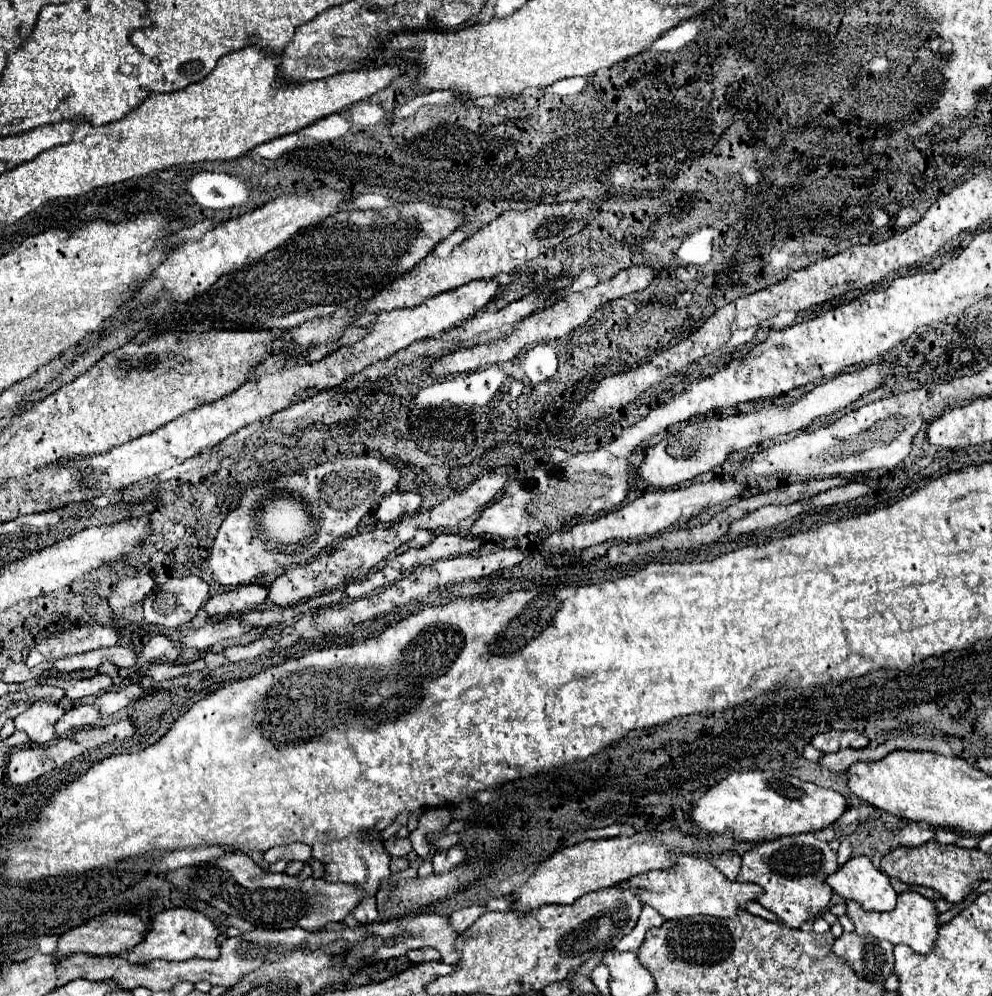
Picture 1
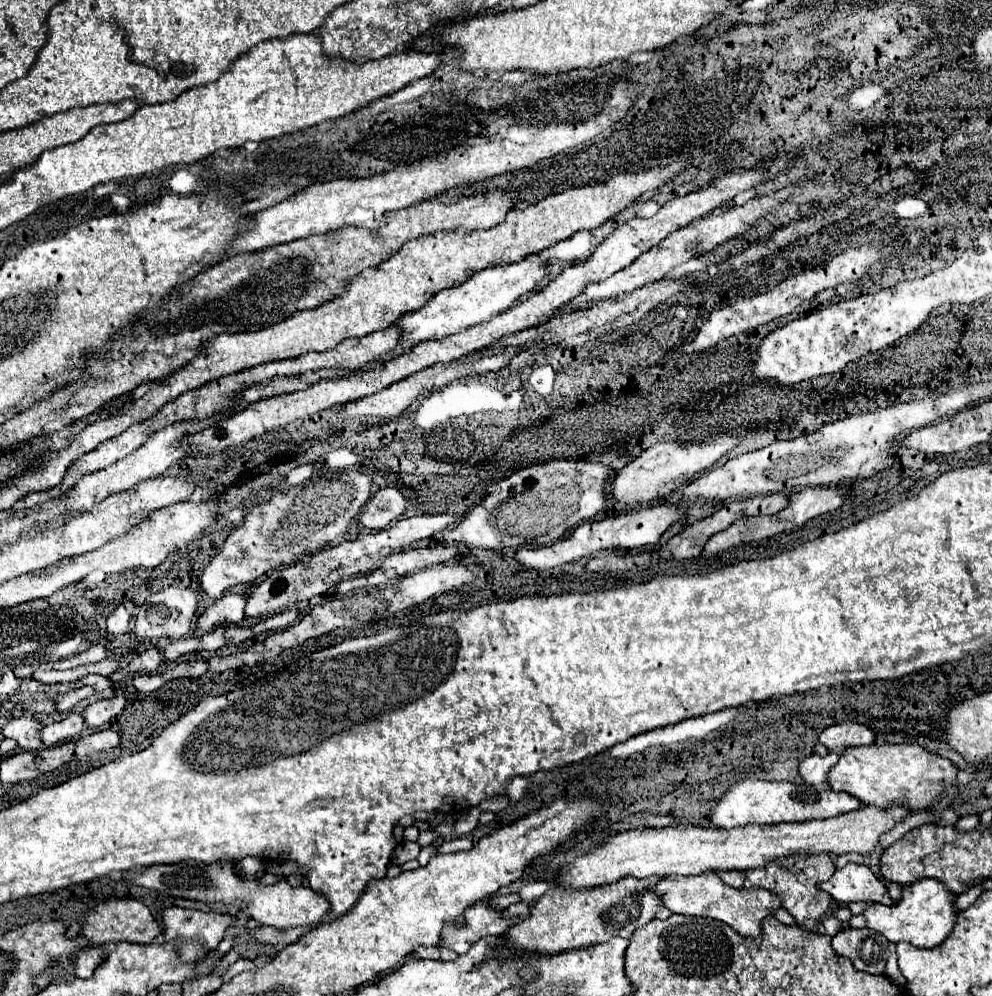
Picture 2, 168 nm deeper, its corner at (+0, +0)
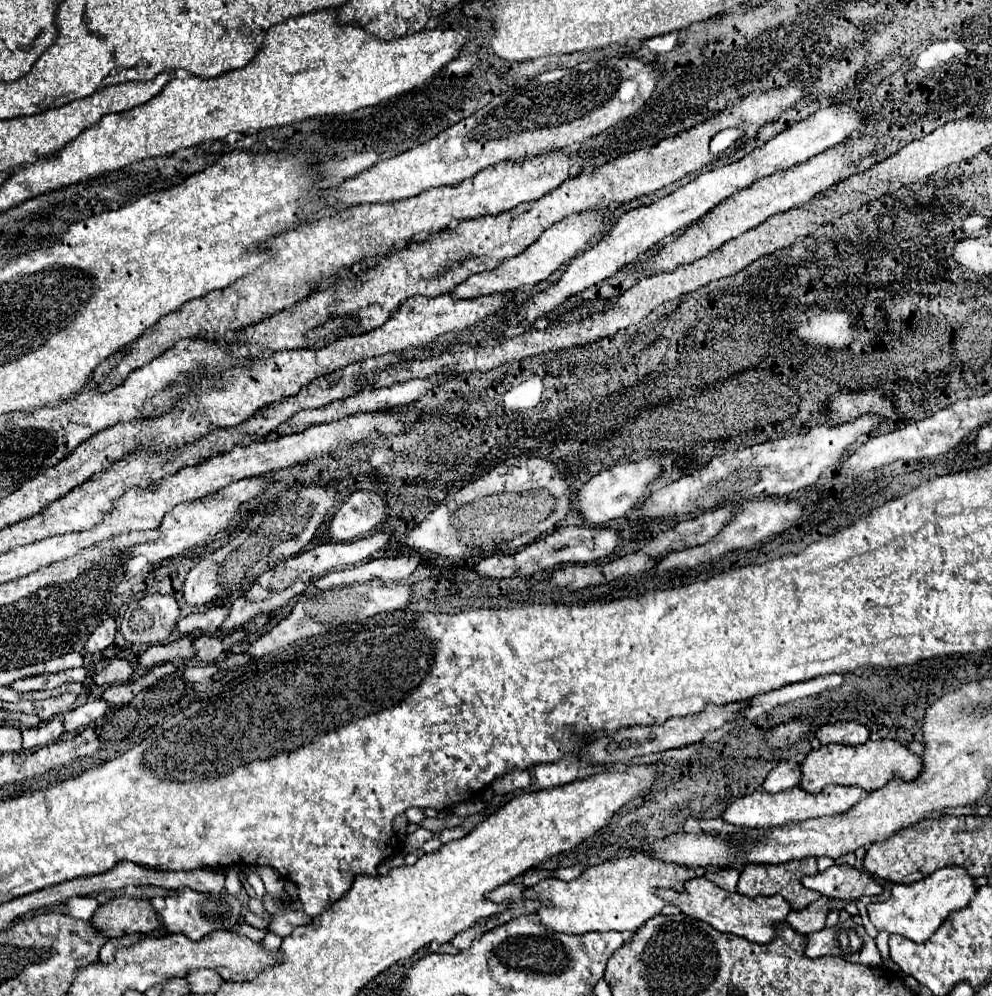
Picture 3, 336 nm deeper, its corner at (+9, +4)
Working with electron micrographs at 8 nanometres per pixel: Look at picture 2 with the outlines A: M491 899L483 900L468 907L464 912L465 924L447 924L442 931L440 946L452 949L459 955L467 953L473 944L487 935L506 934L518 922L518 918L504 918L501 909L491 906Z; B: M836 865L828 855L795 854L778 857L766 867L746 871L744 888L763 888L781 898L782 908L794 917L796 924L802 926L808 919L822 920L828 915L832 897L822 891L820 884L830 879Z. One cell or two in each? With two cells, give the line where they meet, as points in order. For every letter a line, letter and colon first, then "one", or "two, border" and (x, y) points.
A: one
B: one

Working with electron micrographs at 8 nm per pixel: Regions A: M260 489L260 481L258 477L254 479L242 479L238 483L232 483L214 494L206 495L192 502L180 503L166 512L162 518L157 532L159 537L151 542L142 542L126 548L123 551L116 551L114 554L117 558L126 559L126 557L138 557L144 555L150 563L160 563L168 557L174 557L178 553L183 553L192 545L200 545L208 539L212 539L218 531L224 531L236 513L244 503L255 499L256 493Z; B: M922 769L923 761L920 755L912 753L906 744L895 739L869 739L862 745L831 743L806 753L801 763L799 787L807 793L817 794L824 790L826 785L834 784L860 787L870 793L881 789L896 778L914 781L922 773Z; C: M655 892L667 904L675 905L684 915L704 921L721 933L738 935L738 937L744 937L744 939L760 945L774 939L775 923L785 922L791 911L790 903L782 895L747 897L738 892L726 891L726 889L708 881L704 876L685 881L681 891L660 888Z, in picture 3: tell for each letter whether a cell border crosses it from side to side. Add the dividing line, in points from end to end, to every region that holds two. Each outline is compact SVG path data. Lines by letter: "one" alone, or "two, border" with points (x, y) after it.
A: one
B: one
C: one

